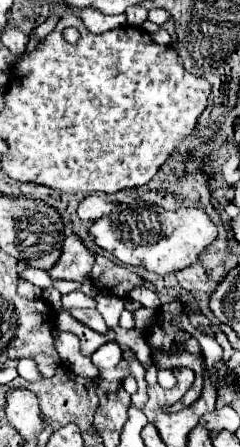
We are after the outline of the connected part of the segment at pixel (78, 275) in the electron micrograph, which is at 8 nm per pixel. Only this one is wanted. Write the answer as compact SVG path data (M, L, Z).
M70 234L64 240L62 256L60 256L58 264L50 270L50 276L62 278L62 280L88 282L94 258L96 258L96 254L88 246L84 246L82 238L78 238L76 234Z

